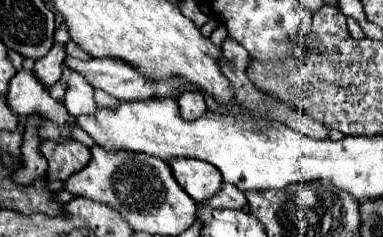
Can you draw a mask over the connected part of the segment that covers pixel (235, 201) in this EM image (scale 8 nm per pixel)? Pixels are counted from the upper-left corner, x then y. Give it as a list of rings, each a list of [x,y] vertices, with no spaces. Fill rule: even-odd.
[[[224,184],[222,190],[212,200],[208,200],[204,204],[198,204],[198,206],[200,208],[210,206],[210,208],[234,208],[234,210],[240,210],[240,208],[244,208],[244,204],[246,204],[244,194],[238,188],[234,188],[232,184]]]

